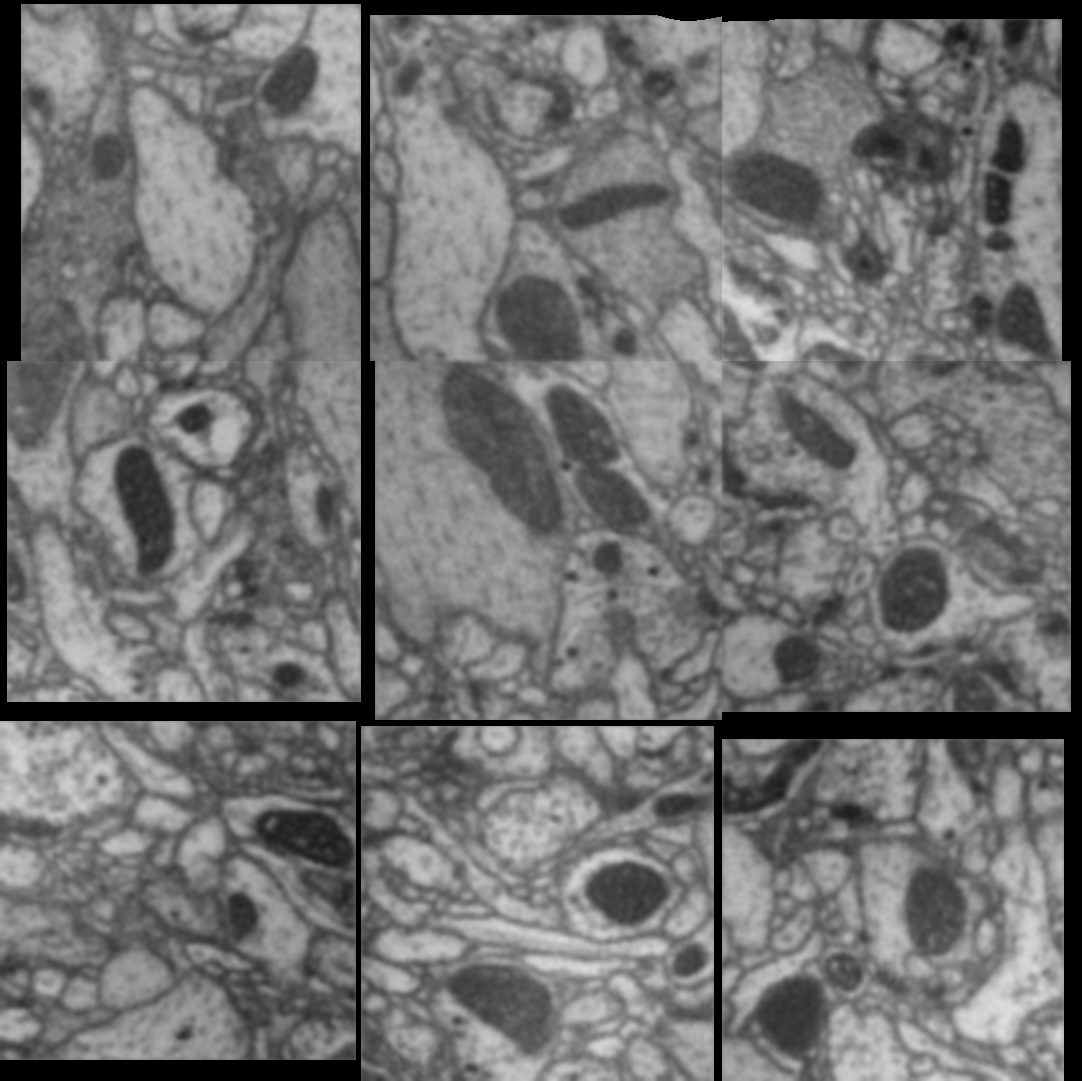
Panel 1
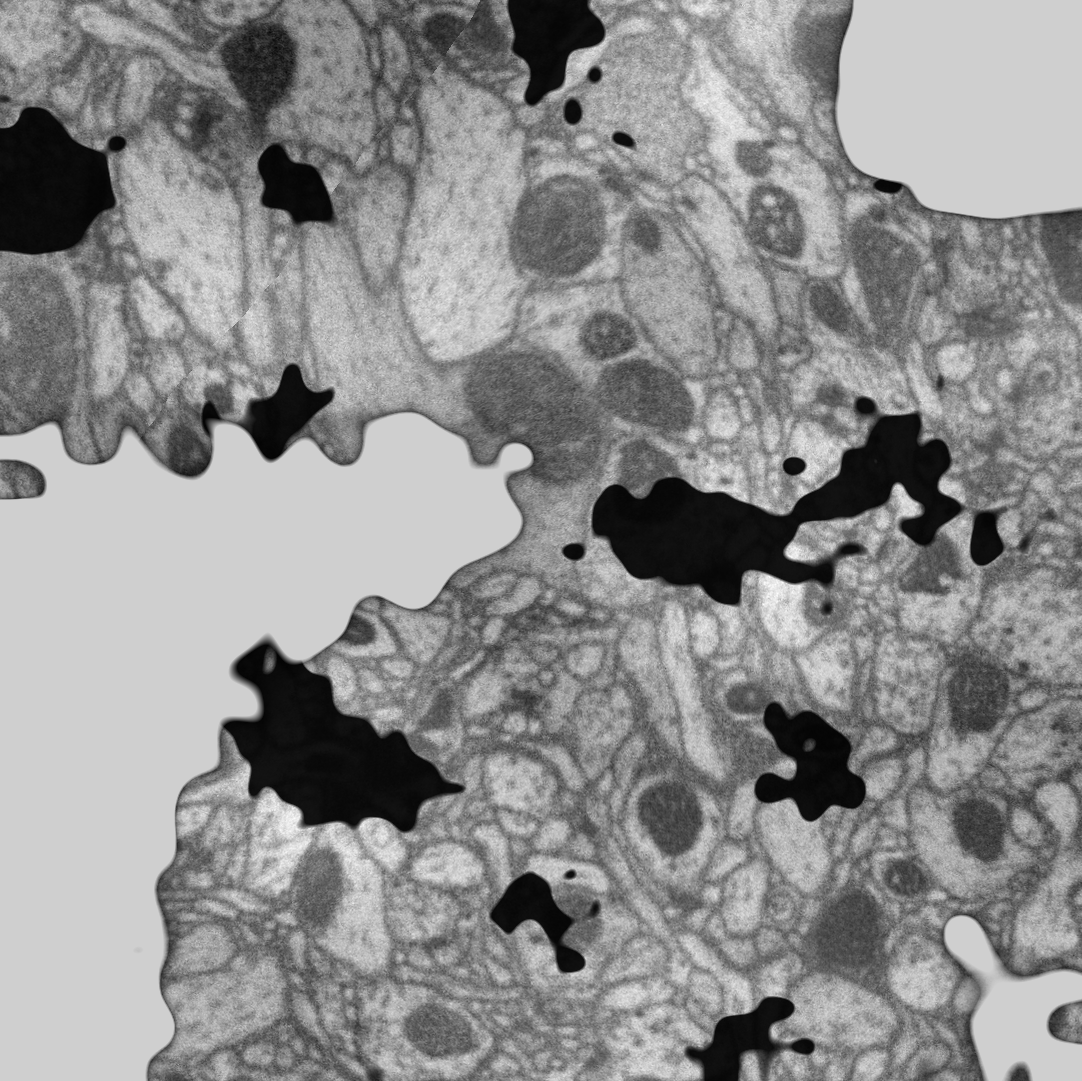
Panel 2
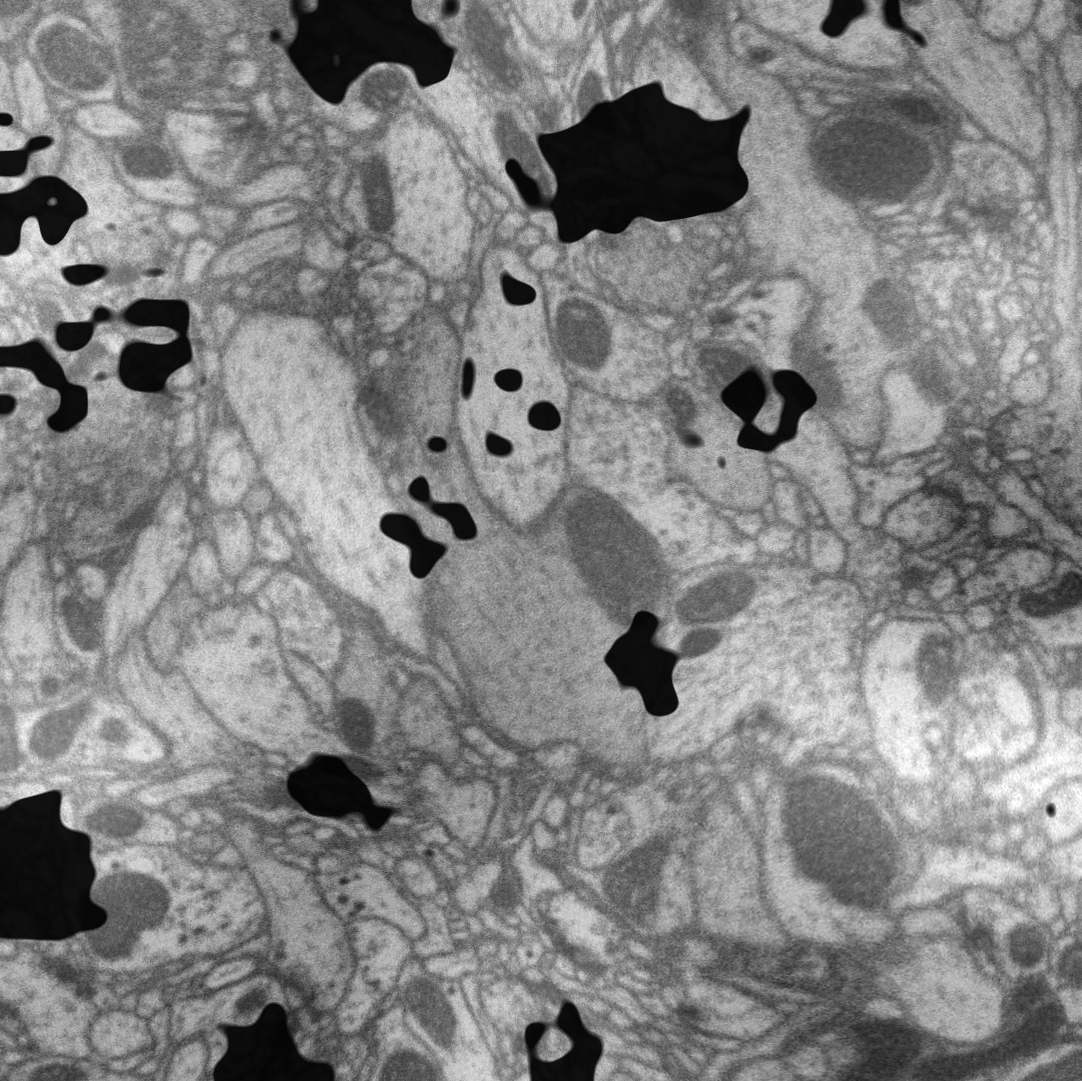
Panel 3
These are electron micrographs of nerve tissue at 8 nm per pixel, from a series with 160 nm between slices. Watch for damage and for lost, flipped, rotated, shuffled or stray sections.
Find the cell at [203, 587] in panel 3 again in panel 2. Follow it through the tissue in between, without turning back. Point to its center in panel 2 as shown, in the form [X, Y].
[138, 390]

